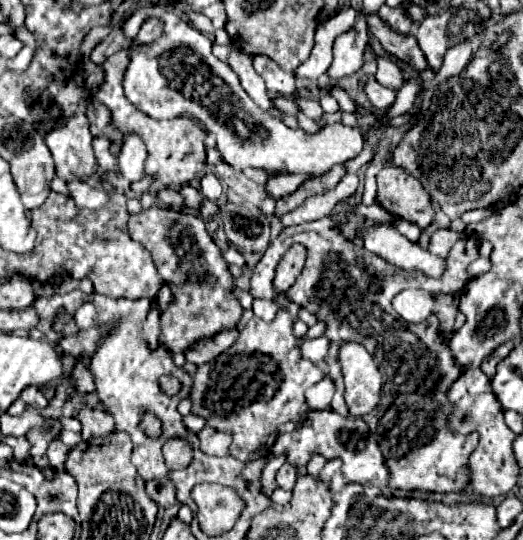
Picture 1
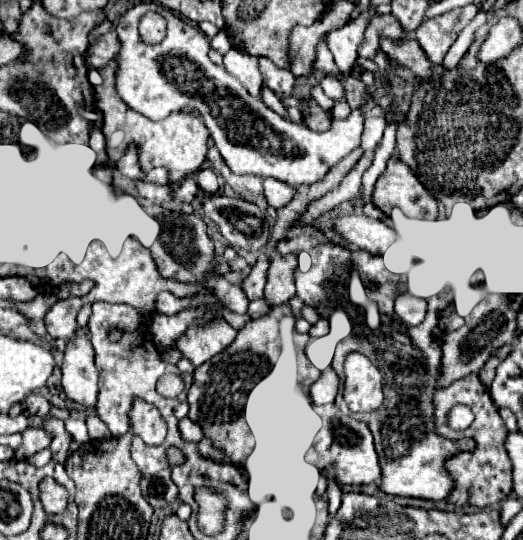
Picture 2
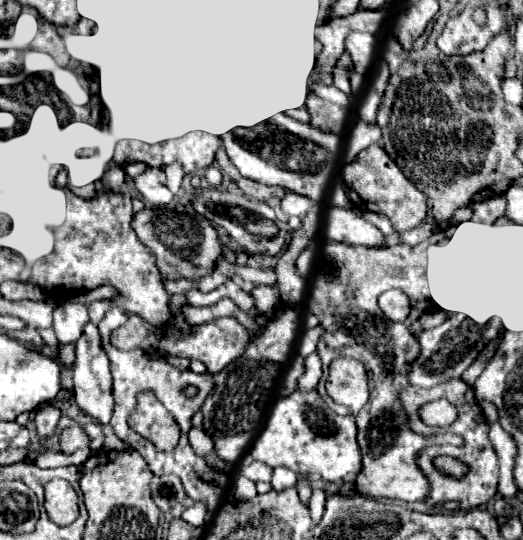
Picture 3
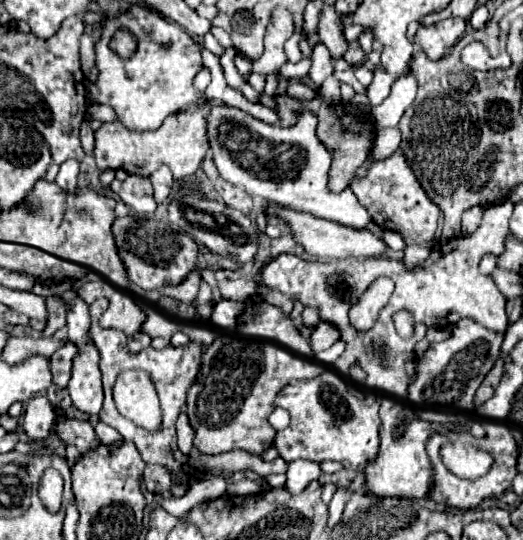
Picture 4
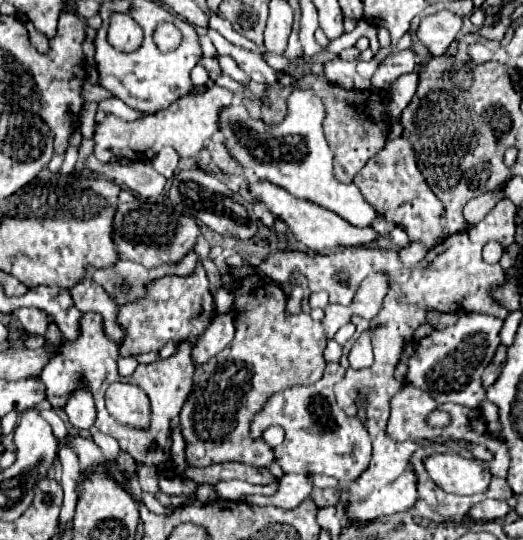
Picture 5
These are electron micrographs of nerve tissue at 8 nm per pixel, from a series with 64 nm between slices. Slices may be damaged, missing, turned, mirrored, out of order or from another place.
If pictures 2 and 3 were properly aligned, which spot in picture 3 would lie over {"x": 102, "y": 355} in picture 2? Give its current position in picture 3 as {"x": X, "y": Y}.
{"x": 116, "y": 360}

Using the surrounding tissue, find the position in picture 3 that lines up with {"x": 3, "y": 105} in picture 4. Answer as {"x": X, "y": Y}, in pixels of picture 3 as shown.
{"x": 12, "y": 99}

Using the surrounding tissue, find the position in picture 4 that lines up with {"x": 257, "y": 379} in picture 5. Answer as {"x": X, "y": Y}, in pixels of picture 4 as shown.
{"x": 262, "y": 365}

